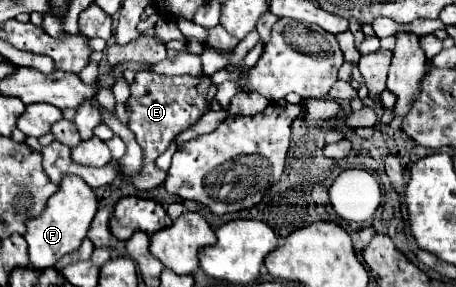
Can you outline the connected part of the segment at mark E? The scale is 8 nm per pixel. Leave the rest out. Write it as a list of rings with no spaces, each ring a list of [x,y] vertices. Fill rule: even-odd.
[[[152,70],[136,72],[134,82],[130,84],[130,104],[132,116],[128,128],[134,132],[138,144],[144,150],[144,168],[136,176],[128,177],[138,190],[150,190],[162,184],[167,172],[156,168],[154,160],[170,146],[170,142],[184,130],[192,128],[206,112],[206,96],[212,80],[206,74],[200,76],[162,76]]]

